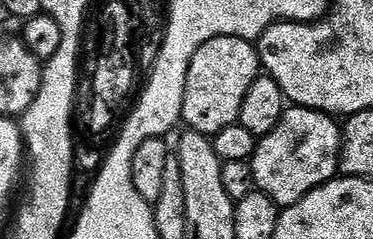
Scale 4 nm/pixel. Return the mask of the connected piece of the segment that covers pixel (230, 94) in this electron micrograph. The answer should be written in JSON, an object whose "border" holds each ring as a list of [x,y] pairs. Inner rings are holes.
{"border":[[[214,37],[193,55],[189,75],[185,79],[182,124],[192,133],[214,135],[236,124],[241,103],[249,95],[249,87],[261,76],[259,51],[252,42],[240,37]]]}

